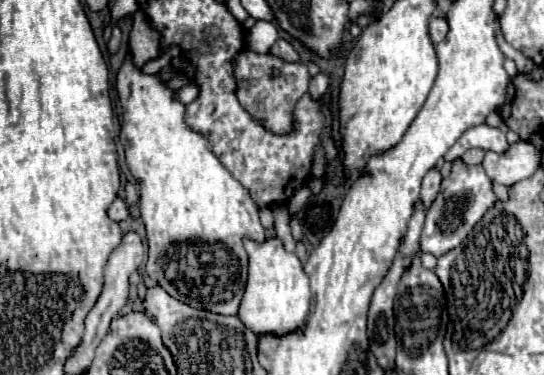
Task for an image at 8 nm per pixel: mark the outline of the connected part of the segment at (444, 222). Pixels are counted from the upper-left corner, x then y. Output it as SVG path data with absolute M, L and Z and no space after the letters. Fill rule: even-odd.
M455 160L451 174L441 182L441 192L435 202L427 210L425 226L421 232L421 252L429 252L433 256L443 256L449 250L457 248L465 236L473 230L473 226L481 220L481 216L497 202L497 196L491 190L491 180L481 166L465 166Z

